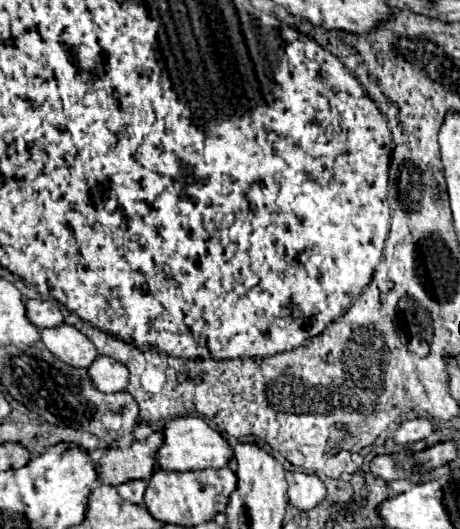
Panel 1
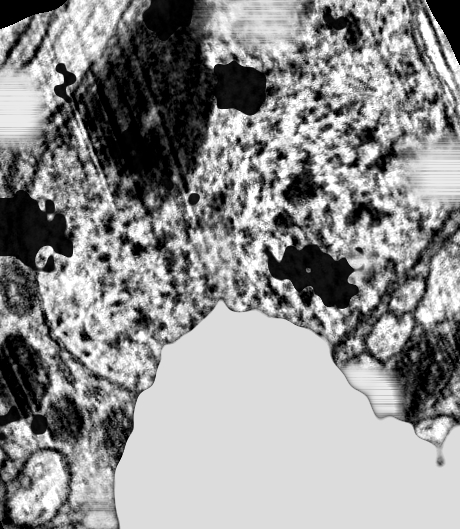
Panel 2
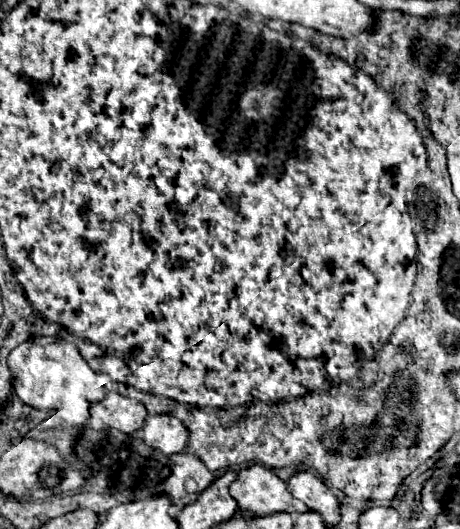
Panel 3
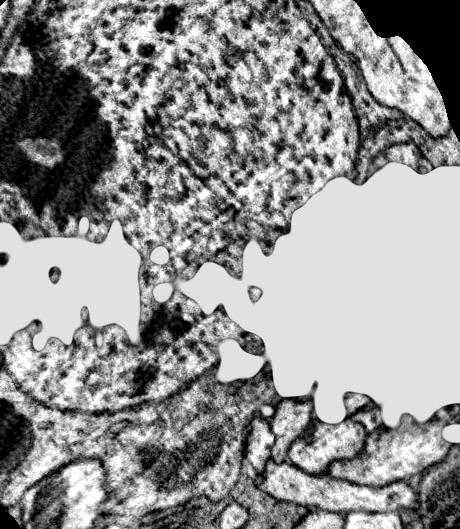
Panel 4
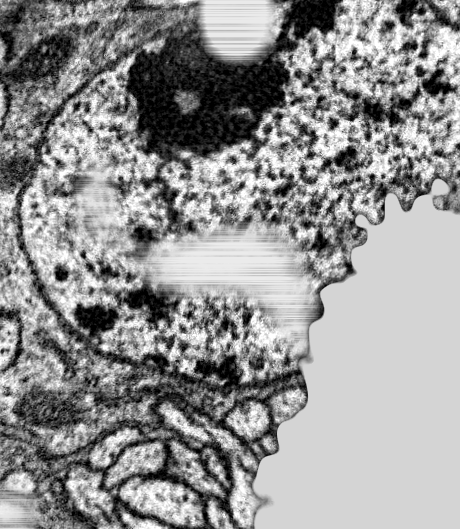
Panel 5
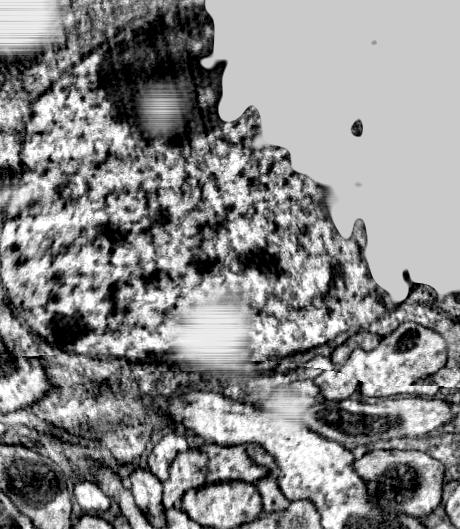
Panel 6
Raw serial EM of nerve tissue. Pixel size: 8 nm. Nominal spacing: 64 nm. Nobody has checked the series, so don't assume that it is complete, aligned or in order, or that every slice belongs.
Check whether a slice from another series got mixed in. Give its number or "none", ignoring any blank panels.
none

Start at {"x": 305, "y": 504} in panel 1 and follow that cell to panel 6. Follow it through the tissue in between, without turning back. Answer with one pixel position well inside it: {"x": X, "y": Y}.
{"x": 87, "y": 495}

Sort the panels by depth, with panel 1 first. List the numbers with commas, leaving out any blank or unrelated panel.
1, 2, 3, 4, 5, 6

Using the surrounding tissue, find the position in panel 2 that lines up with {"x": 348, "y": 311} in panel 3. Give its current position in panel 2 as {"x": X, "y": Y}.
{"x": 134, "y": 338}

